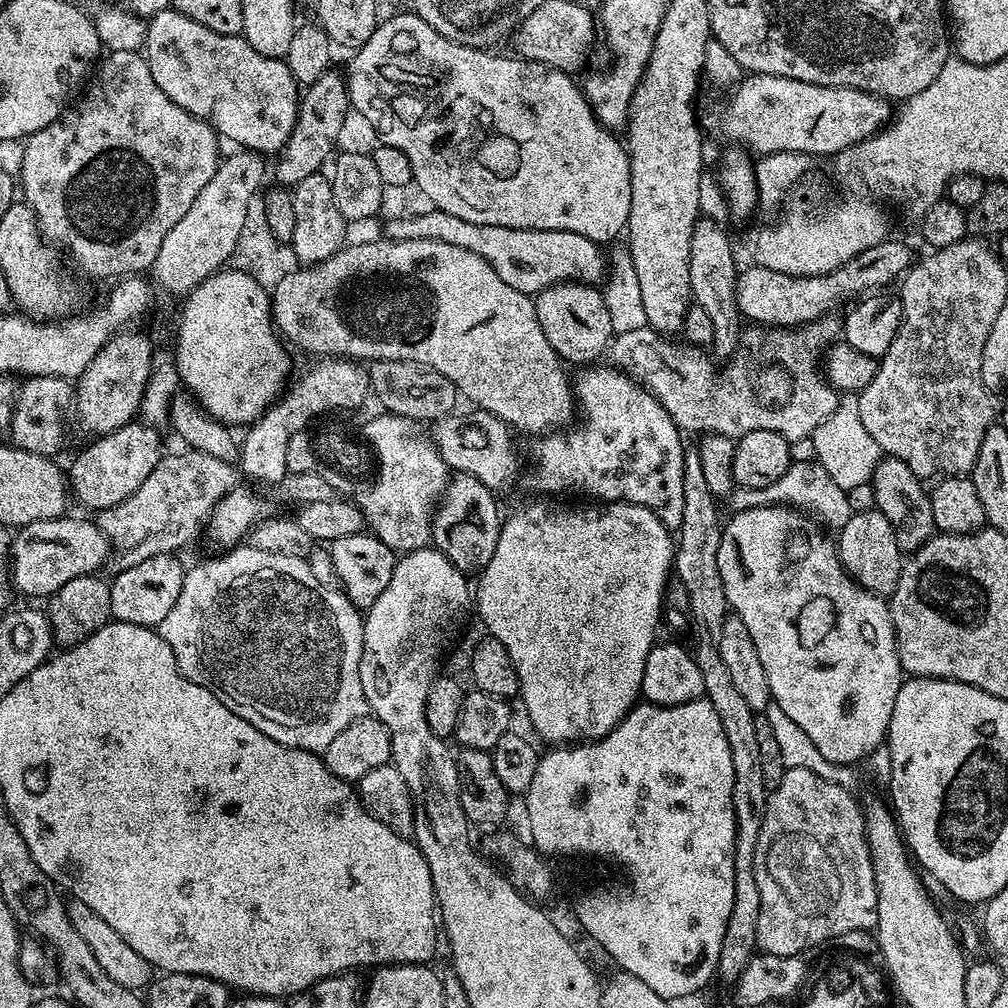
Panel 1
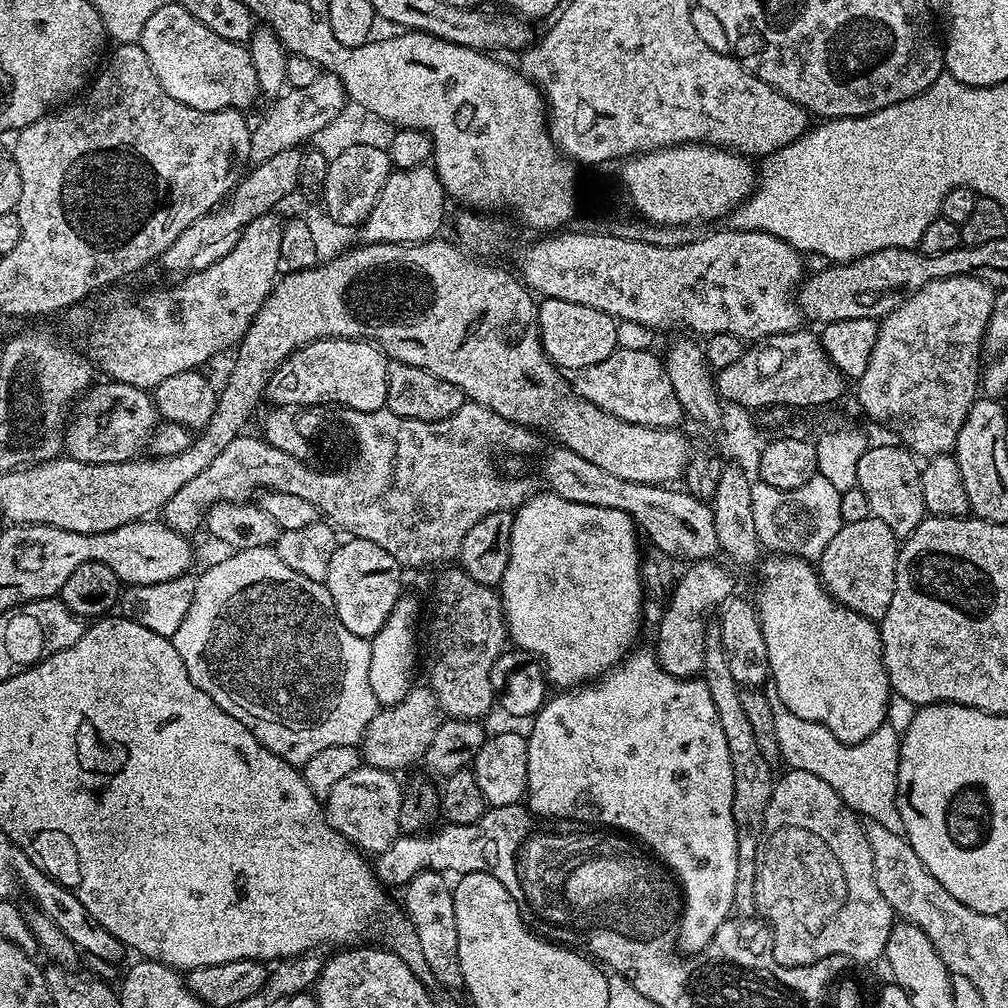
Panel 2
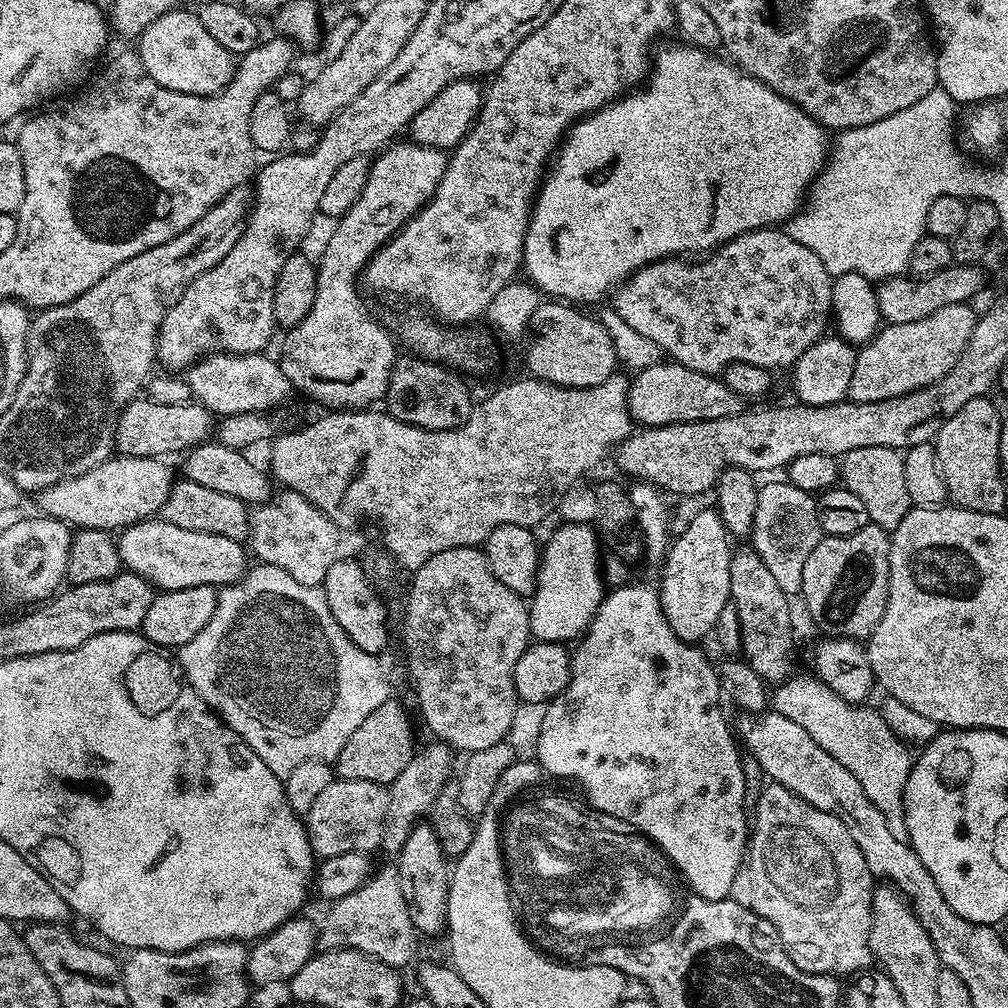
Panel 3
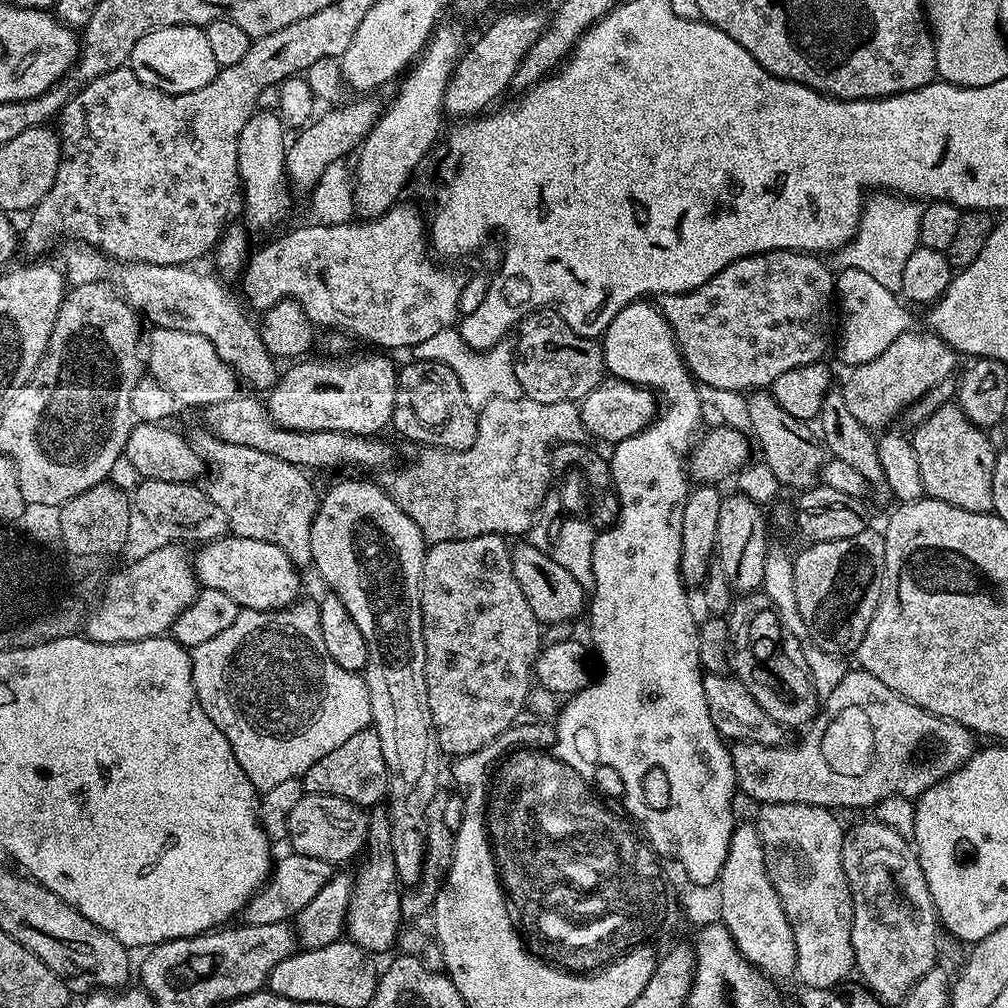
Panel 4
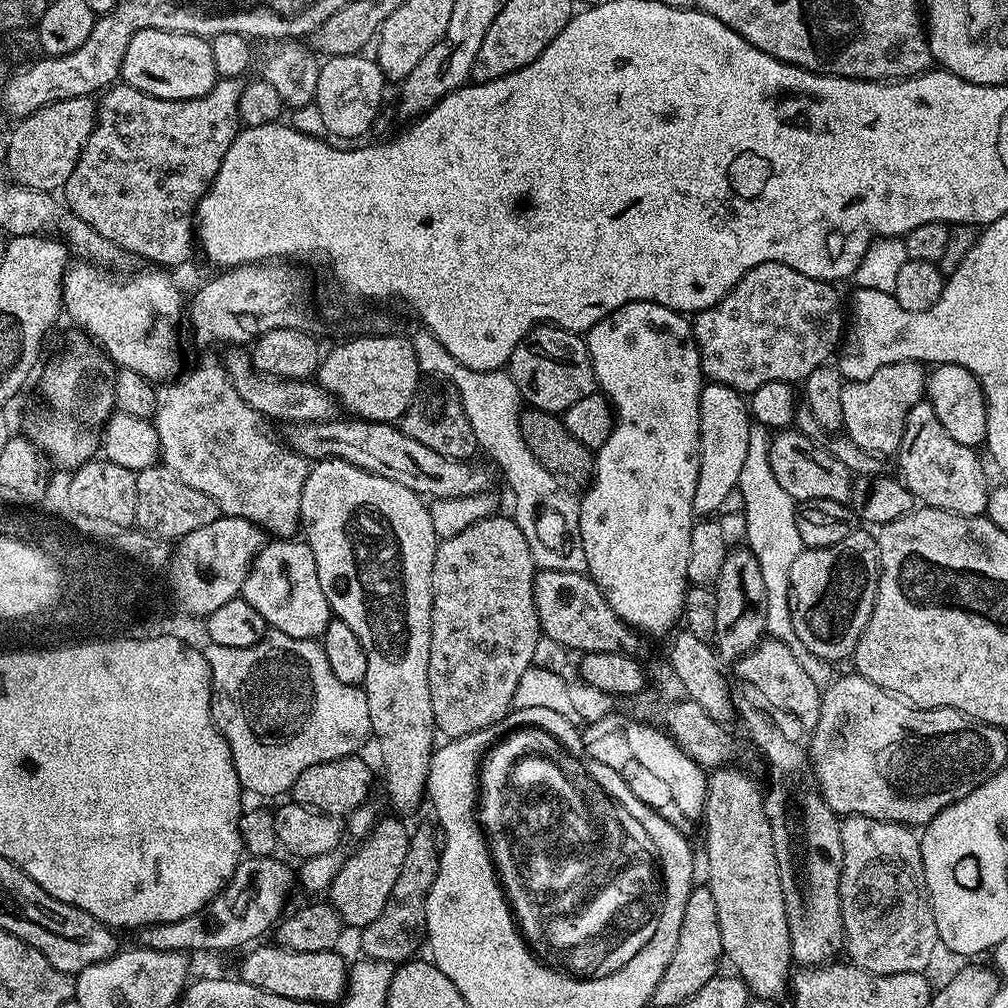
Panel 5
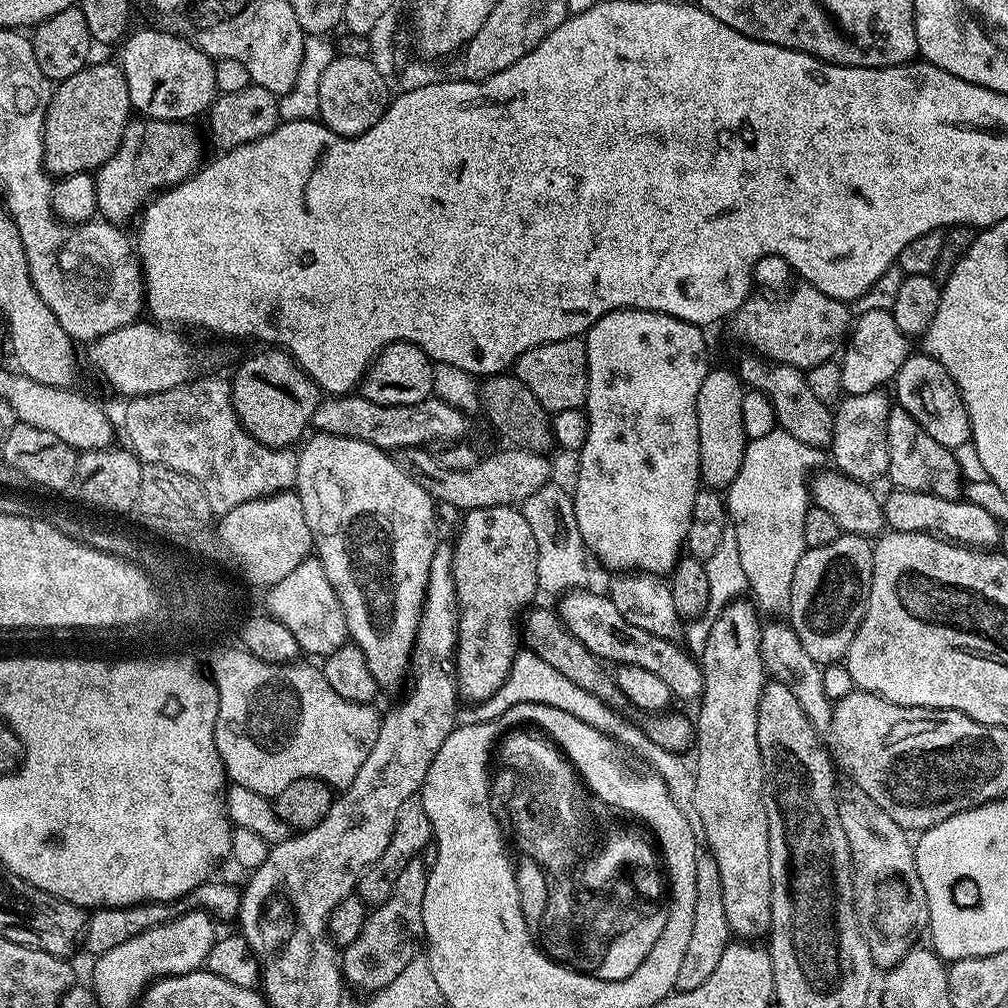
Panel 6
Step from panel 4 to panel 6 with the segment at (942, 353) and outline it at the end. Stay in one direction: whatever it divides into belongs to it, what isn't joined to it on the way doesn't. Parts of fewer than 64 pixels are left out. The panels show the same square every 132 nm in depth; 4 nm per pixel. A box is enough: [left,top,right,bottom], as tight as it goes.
[830,390,893,485]

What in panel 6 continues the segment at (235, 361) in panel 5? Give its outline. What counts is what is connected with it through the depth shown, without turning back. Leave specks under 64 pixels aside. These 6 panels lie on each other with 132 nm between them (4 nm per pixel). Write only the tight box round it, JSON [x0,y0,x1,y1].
[311,394,469,450]

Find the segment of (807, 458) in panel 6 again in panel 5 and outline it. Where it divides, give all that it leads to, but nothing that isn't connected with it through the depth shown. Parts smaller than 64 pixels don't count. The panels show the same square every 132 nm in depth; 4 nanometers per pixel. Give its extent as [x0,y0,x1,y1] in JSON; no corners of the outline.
[738,423,833,686]

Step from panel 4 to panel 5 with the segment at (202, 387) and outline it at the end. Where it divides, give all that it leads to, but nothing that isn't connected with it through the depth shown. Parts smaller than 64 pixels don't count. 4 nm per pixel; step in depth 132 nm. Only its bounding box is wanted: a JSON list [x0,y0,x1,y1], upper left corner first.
[63,262,182,382]

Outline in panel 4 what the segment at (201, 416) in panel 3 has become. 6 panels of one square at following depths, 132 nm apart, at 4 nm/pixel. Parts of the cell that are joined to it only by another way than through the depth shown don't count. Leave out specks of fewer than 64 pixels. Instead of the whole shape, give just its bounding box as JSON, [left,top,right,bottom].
[203,395,392,470]

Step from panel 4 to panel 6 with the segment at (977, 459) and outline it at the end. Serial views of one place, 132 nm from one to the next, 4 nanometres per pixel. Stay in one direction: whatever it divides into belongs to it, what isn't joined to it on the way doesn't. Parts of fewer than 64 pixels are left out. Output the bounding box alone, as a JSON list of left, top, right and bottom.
[886,406,962,499]

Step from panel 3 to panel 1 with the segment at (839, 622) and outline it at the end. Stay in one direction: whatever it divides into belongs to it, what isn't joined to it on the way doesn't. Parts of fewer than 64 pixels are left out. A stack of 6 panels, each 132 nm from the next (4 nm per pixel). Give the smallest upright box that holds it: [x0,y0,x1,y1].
[835,511,904,597]

